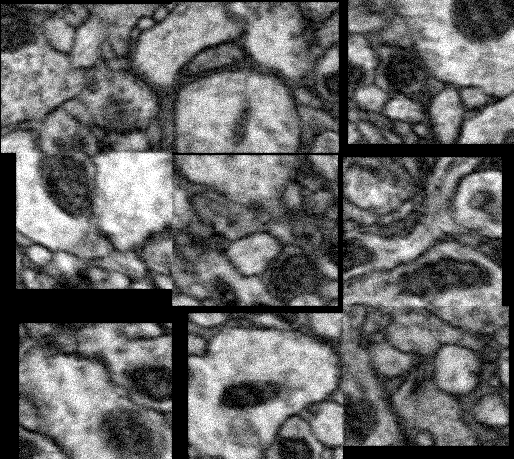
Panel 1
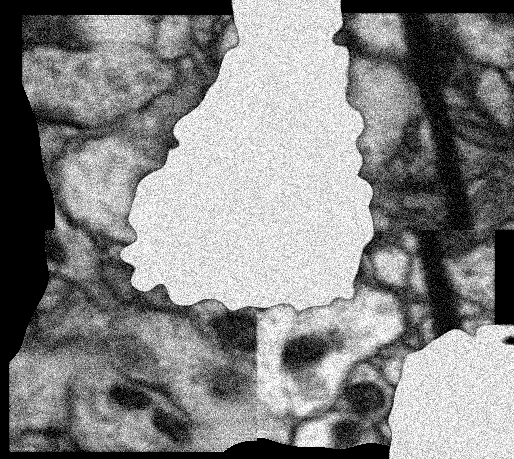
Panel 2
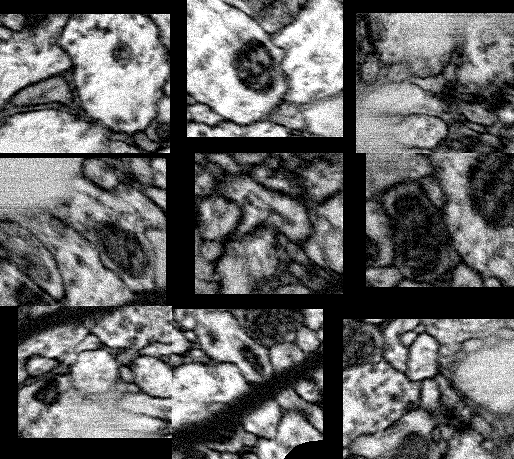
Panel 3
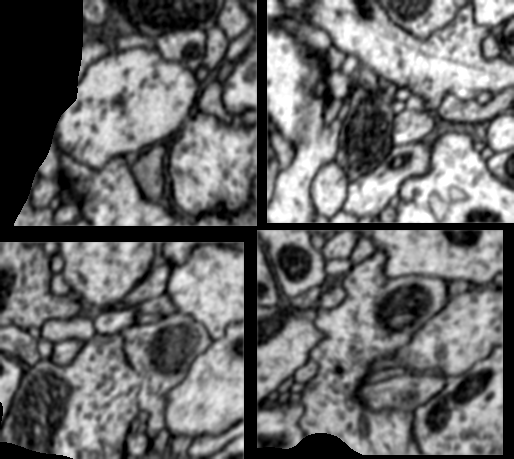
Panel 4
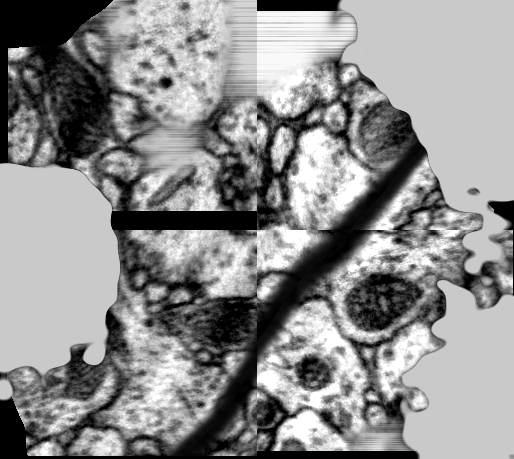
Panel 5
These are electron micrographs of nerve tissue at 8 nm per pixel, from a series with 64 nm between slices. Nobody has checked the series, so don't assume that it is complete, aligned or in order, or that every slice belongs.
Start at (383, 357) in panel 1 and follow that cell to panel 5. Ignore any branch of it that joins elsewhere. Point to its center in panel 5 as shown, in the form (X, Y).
(147, 447)

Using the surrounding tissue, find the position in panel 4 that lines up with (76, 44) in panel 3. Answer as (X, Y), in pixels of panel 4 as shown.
(101, 149)

